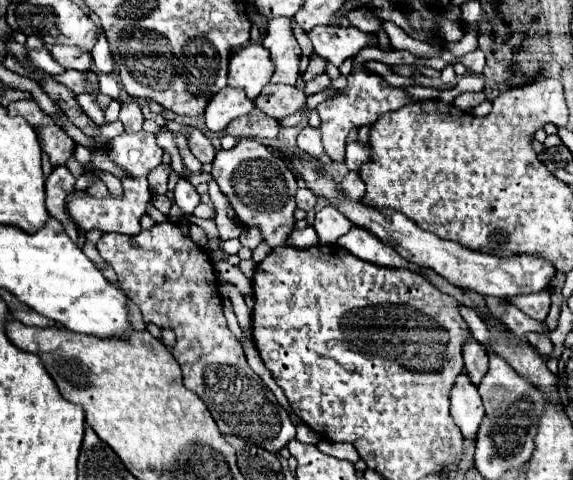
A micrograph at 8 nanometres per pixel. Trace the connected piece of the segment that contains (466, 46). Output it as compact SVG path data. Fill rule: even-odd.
M467 25L465 28L465 36L453 46L453 43L446 44L446 50L450 51L454 56L461 57L478 48L478 28L477 26Z

